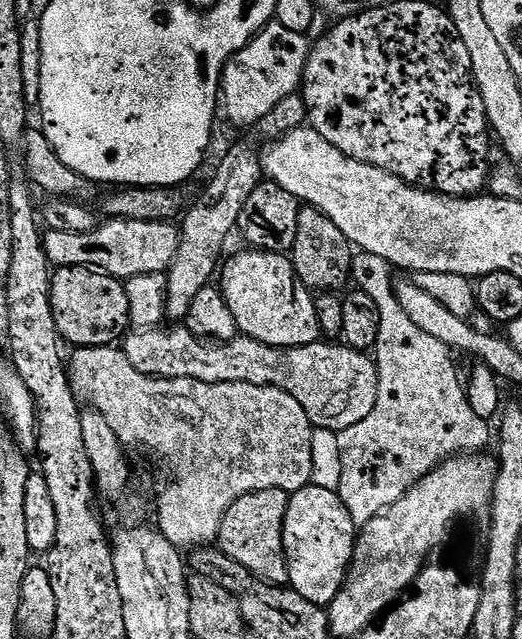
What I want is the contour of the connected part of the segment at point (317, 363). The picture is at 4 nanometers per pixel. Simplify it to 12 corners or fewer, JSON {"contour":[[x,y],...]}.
{"contour":[[185,325],[134,330],[136,372],[288,392],[315,428],[376,408],[369,353],[319,340],[287,350]]}

